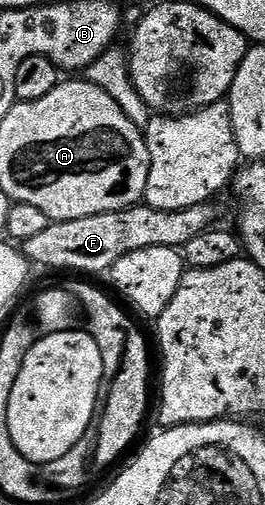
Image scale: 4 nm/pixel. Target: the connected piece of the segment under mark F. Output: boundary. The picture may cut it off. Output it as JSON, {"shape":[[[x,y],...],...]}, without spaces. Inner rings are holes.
{"shape":[[[203,202],[185,210],[159,210],[137,204],[118,212],[102,212],[82,220],[52,222],[22,244],[22,253],[29,263],[49,266],[52,270],[81,270],[84,274],[111,271],[122,256],[142,252],[142,248],[180,250],[198,232],[209,229],[216,218],[215,205]]]}

